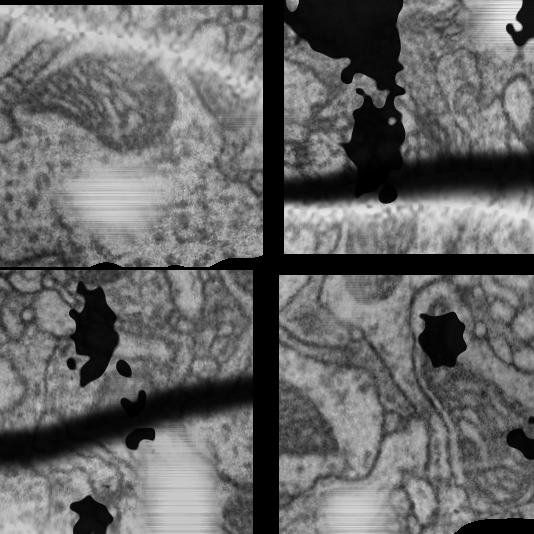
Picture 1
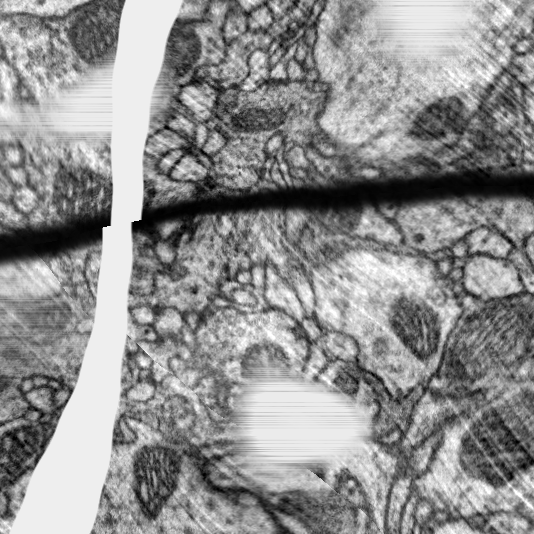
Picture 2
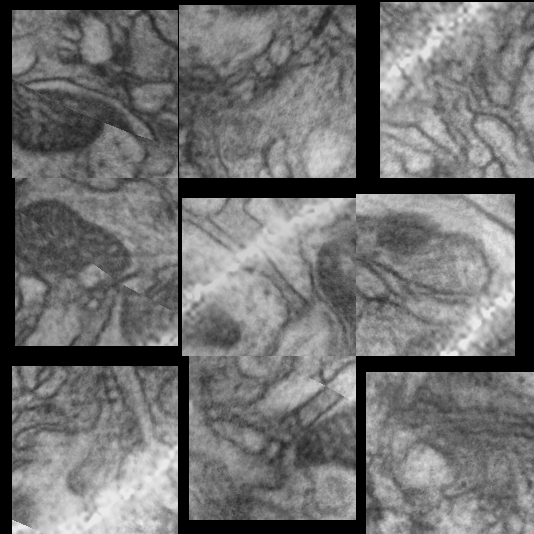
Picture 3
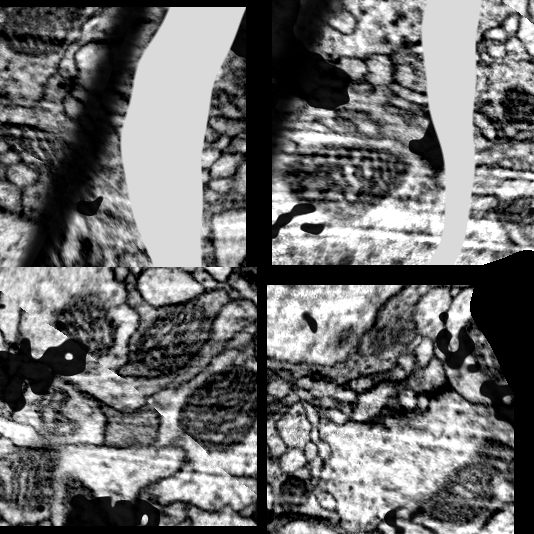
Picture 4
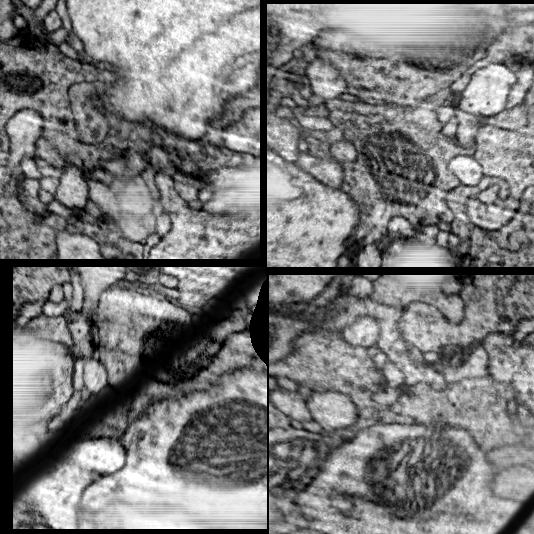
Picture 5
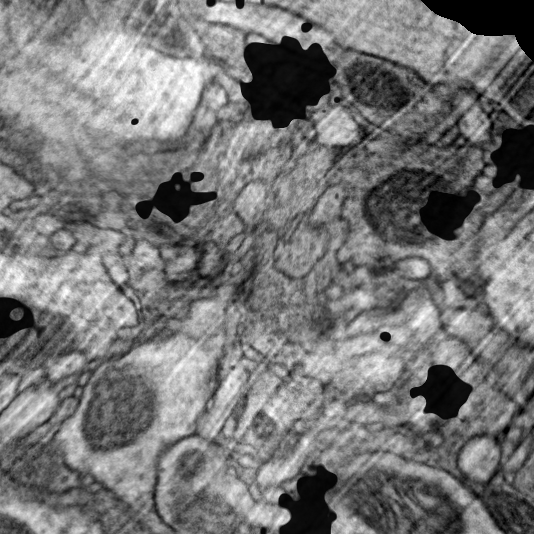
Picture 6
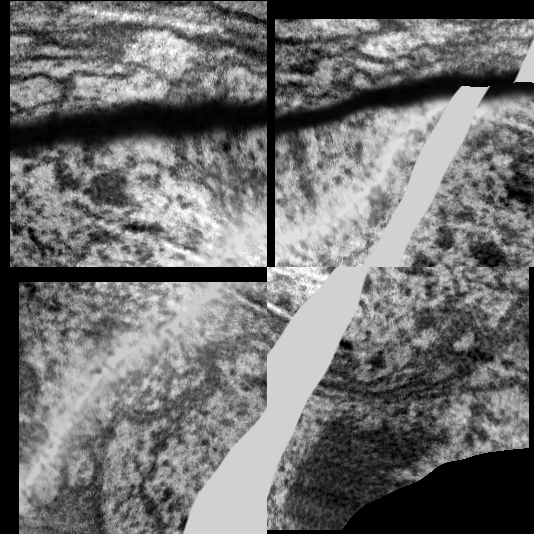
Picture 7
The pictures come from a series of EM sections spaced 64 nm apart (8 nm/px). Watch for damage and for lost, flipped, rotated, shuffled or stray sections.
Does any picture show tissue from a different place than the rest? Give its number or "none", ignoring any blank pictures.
7

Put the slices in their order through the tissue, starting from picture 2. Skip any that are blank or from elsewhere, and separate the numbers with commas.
2, 4, 5, 6, 1, 3

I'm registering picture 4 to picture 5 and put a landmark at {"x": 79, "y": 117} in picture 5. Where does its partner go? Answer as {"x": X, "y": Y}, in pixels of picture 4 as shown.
{"x": 240, "y": 89}

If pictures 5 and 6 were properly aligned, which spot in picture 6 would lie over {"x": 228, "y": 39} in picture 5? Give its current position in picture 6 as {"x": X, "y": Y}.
{"x": 31, "y": 107}

